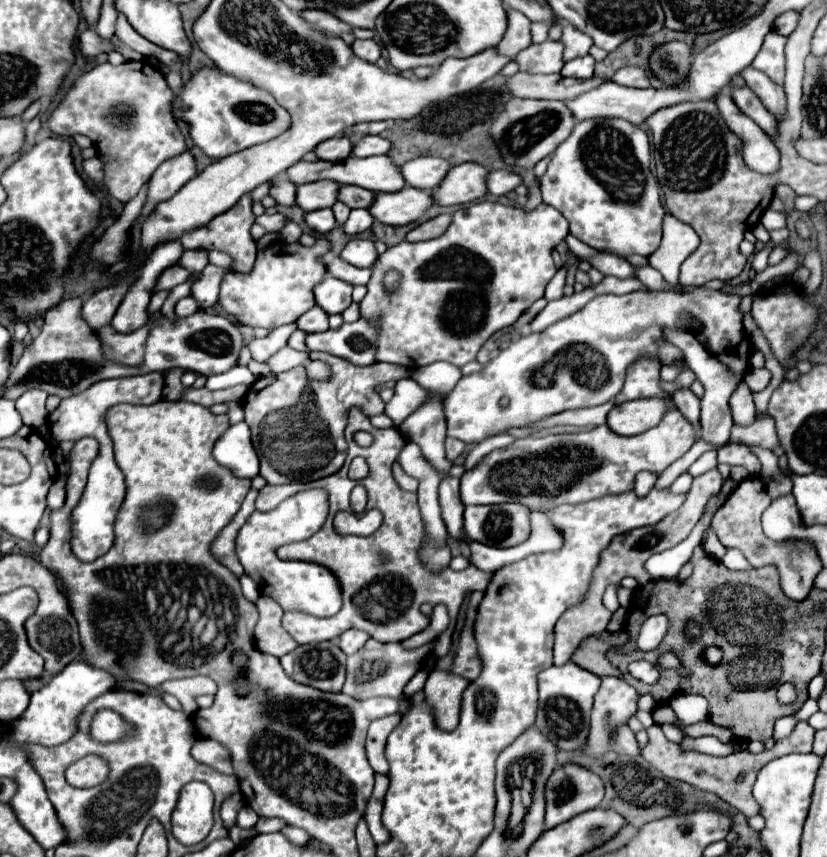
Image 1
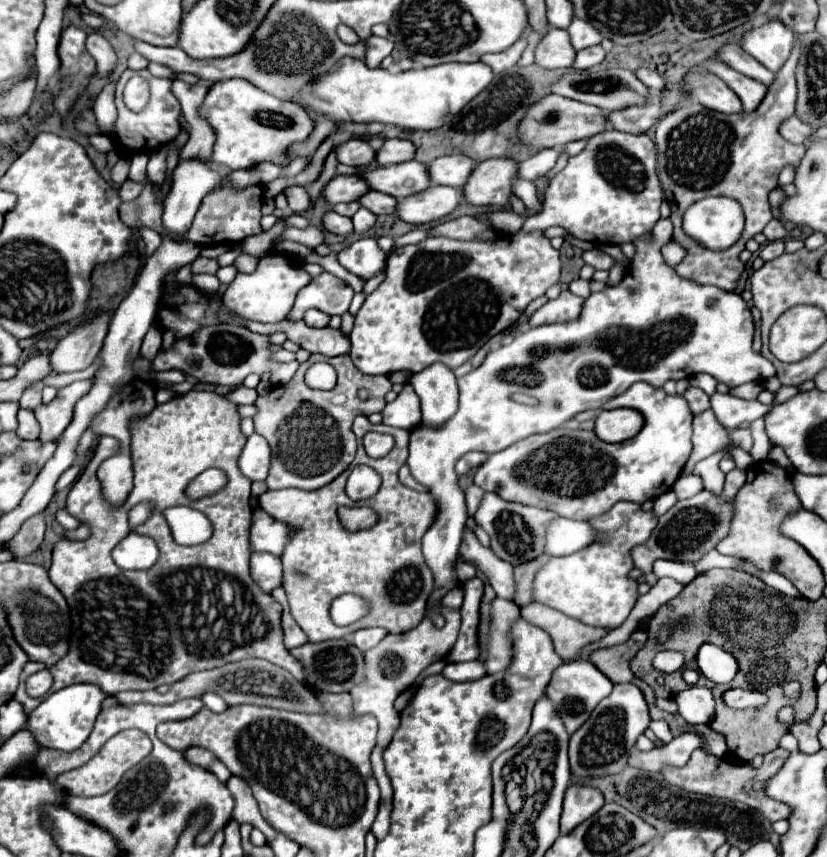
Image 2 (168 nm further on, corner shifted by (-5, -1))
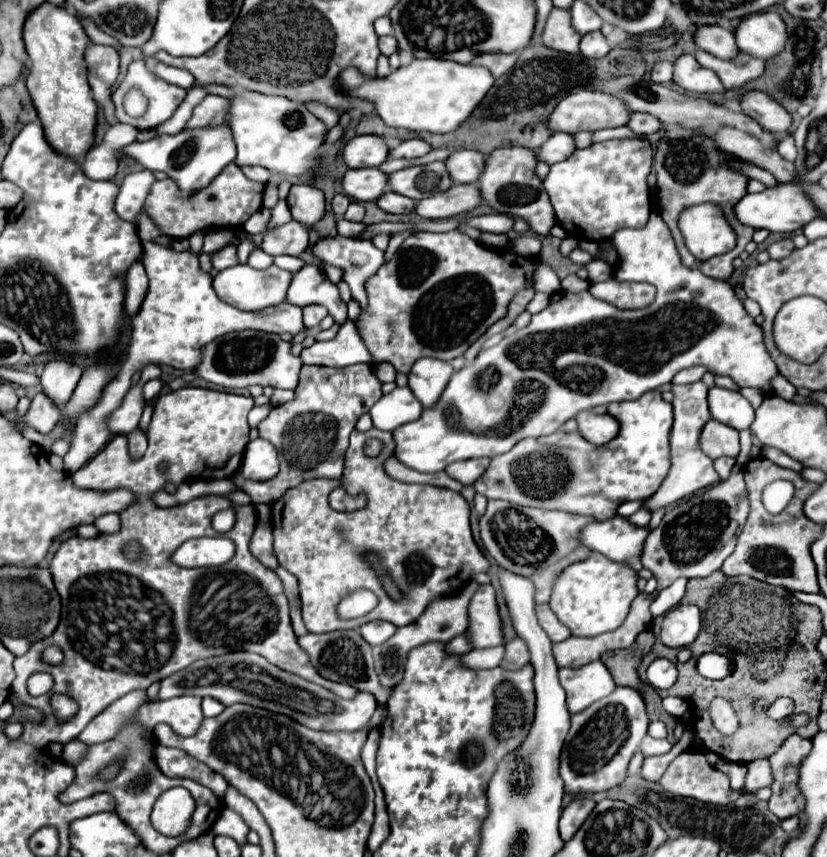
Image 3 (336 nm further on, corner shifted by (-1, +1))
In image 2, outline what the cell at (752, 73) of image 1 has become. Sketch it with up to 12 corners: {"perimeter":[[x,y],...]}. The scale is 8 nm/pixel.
{"perimeter":[[723,45],[721,59],[735,71],[773,83],[773,73],[739,45]]}

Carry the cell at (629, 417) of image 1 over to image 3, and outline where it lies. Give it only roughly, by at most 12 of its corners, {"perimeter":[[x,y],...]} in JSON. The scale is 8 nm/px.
{"perimeter":[[581,411],[579,433],[593,445],[607,445],[619,433],[611,415]]}

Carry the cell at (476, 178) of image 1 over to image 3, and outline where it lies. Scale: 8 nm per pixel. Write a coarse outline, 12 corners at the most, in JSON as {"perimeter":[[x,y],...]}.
{"perimeter":[[495,149],[477,185],[495,211],[549,235],[537,153]]}

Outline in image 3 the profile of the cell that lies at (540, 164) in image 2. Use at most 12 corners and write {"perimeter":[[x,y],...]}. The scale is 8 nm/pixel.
{"perimeter":[[559,131],[543,143],[539,161],[557,163],[575,151],[575,137]]}

